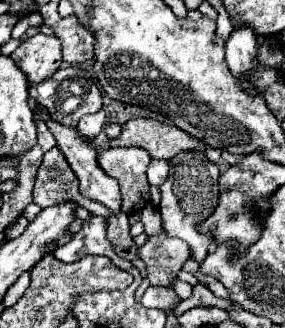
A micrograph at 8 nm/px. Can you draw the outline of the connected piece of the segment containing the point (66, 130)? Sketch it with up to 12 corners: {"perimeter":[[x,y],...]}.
{"perimeter":[[47,127],[79,179],[79,193],[121,211],[115,179],[97,165],[97,149],[77,129]]}

